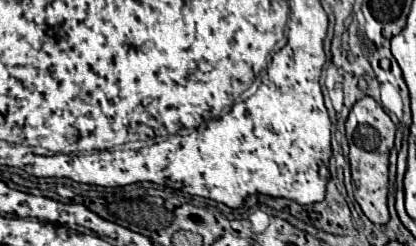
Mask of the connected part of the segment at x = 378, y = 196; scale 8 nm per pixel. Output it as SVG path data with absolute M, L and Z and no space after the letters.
M363 97L359 99L345 123L345 133L349 141L349 161L351 161L351 175L355 185L355 201L361 205L363 213L375 225L385 225L389 221L387 211L387 189L389 189L389 151L395 143L395 125L385 109L373 99Z

